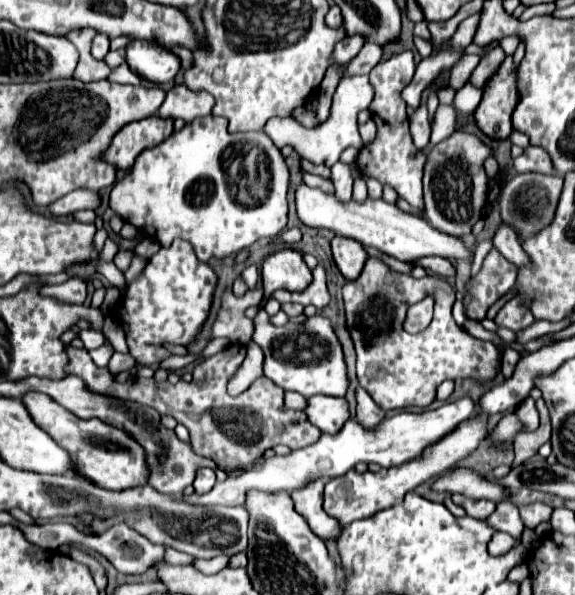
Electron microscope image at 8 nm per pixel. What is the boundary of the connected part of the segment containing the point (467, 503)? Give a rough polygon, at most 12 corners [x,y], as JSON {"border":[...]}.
{"border":[[460,494],[452,500],[468,516],[488,518],[496,510],[490,500],[472,500]]}

